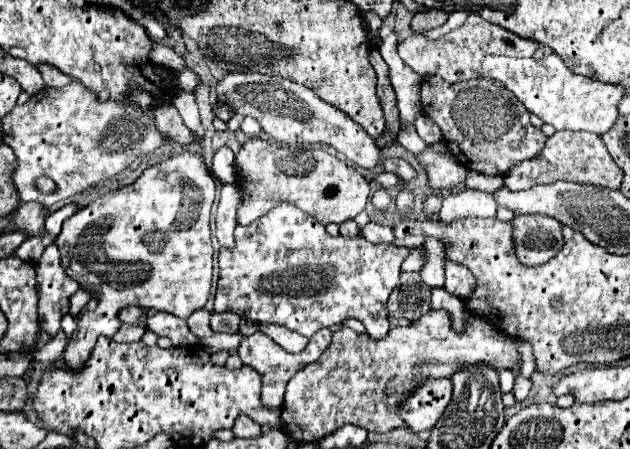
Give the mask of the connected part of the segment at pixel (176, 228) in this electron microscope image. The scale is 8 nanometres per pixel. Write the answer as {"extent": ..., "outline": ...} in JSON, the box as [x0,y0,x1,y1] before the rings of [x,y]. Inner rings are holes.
{"extent":[54,154,216,368],"outline":[[[182,154],[146,168],[136,182],[106,192],[96,202],[92,202],[92,206],[76,212],[76,222],[66,222],[62,226],[62,232],[56,236],[54,244],[62,252],[64,272],[80,284],[80,290],[70,298],[70,314],[76,316],[77,329],[68,340],[63,353],[65,364],[70,368],[80,368],[80,364],[84,364],[84,360],[90,356],[100,336],[112,338],[120,328],[120,320],[128,324],[144,320],[144,308],[188,318],[194,310],[206,304],[212,284],[214,250],[210,244],[210,208],[214,192],[216,186],[206,170],[204,158],[198,154]]]}

